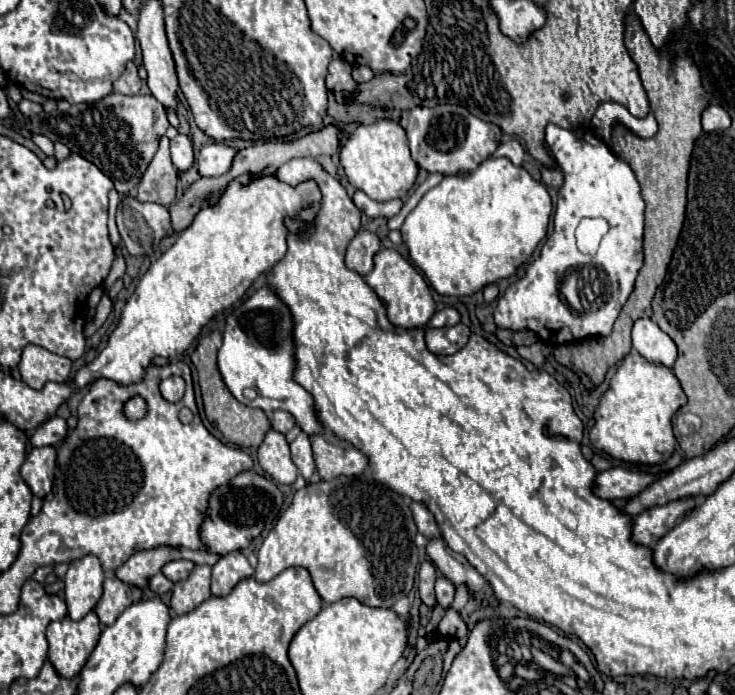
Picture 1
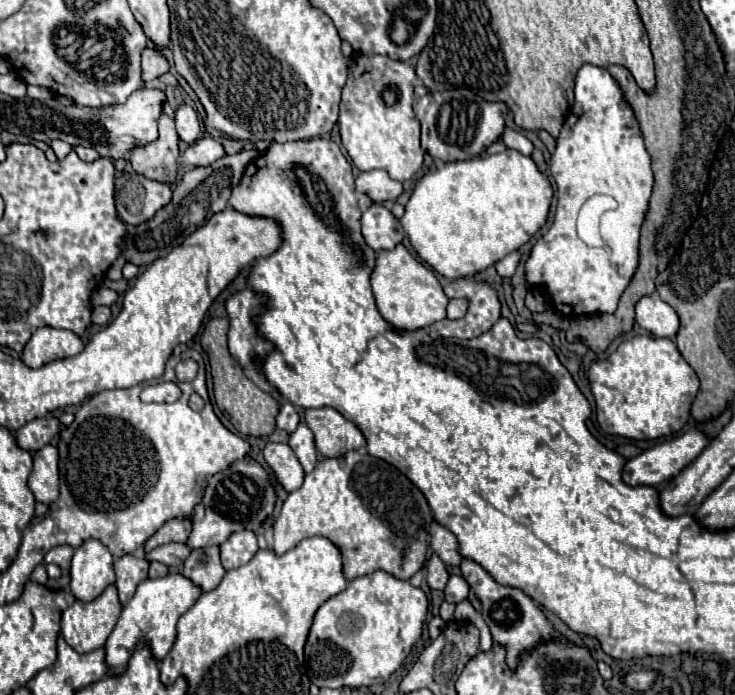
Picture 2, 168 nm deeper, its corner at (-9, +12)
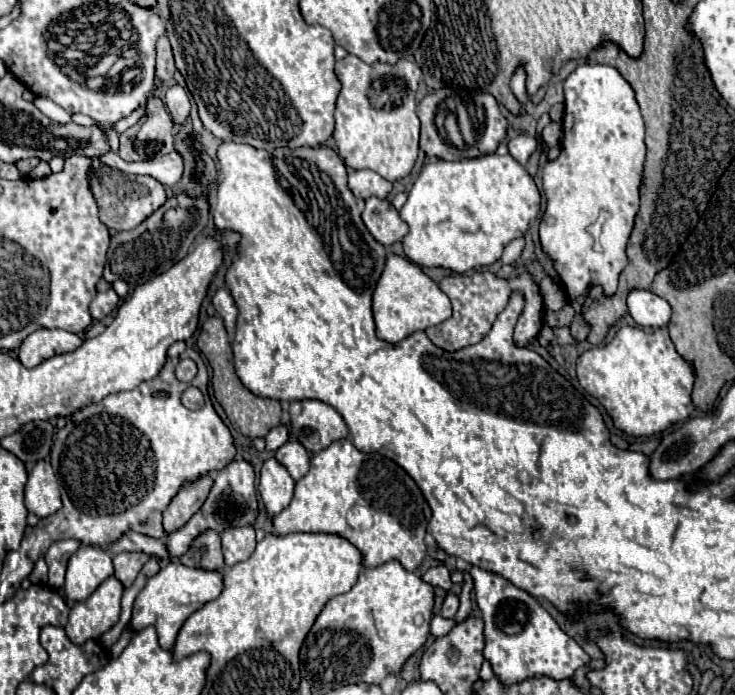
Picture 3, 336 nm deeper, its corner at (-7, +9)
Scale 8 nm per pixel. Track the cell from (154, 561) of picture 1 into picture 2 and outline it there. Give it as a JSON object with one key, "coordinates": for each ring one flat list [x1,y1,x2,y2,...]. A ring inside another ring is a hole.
{"coordinates":[[169,520,145,542,143,552,151,552,153,548,169,544,169,542,187,542,189,534,191,534,189,520]]}

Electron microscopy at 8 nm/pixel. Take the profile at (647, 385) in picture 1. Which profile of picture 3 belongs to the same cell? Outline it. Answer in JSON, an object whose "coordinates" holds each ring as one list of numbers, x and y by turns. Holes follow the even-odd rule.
{"coordinates":[[621,327,611,343,603,347,593,347,583,351,577,357,577,379,581,387,591,393,611,415,617,429,627,435,647,437,653,433,661,433,675,425,683,423,693,413,691,391,693,391,693,367,675,351,675,345,667,333,667,329,641,329,641,327]]}

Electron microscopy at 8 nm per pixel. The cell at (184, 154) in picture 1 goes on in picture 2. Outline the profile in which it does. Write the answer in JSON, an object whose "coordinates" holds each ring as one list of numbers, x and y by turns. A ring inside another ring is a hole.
{"coordinates":[[183,104,175,112,175,124,177,124,177,134,185,144,193,144,199,138,201,126,199,126,199,120,197,120,197,112,191,106]]}

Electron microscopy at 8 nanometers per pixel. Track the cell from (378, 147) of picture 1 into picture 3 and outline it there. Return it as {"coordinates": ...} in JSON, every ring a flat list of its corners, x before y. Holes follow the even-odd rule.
{"coordinates":[[355,55,335,63,341,93,335,109,335,143,339,157,351,169,371,169,387,181,411,173,419,151,420,120,415,113,415,93,421,79,417,63,399,59,395,65,365,63]]}

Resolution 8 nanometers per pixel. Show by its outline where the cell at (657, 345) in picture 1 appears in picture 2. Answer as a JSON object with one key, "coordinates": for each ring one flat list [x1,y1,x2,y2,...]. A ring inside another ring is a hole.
{"coordinates":[[657,294,641,298,635,306,635,312,637,324,645,328,649,334,675,340,679,330,679,318,675,310,669,304,665,304]]}

